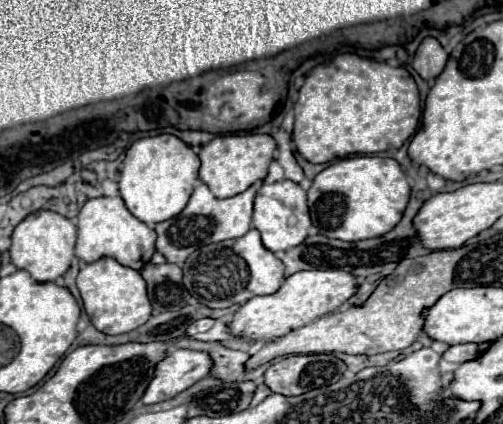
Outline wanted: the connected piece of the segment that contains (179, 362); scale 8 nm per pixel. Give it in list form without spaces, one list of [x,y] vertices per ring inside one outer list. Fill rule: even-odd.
[[[176,350],[158,364],[156,376],[152,378],[146,394],[142,396],[144,404],[156,404],[176,394],[188,390],[202,378],[206,378],[214,368],[210,354],[196,350]]]

